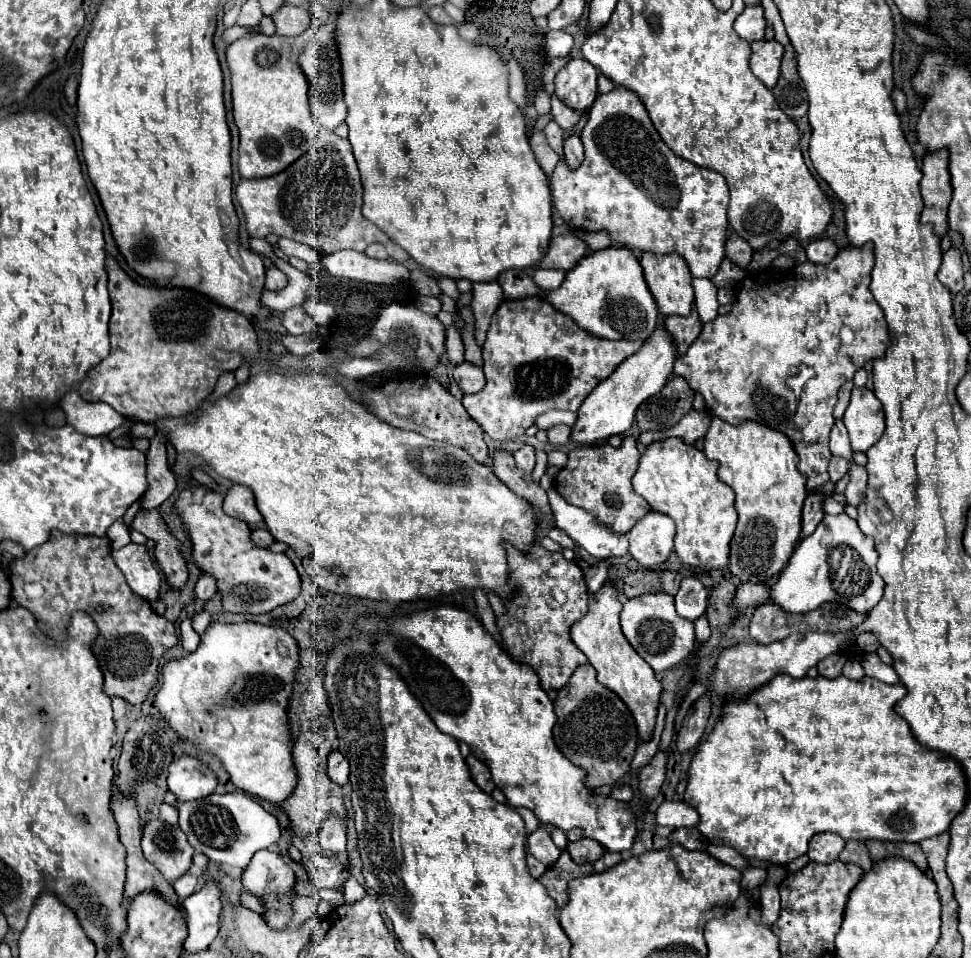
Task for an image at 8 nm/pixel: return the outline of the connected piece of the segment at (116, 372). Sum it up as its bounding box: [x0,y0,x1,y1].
[78,259,260,423]

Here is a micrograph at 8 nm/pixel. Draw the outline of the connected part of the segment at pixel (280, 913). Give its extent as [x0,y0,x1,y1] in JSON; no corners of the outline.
[242,851,296,931]

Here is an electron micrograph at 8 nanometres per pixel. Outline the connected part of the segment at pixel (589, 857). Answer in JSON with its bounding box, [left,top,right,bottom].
[568,839,606,863]

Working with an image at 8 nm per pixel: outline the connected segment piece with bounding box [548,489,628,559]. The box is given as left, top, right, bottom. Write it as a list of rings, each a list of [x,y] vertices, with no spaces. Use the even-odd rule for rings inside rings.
[[[556,489],[548,491],[548,501],[554,513],[556,527],[566,531],[580,547],[584,547],[596,559],[624,557],[628,553],[628,537],[612,533],[610,527],[600,525],[584,509],[566,503]]]

